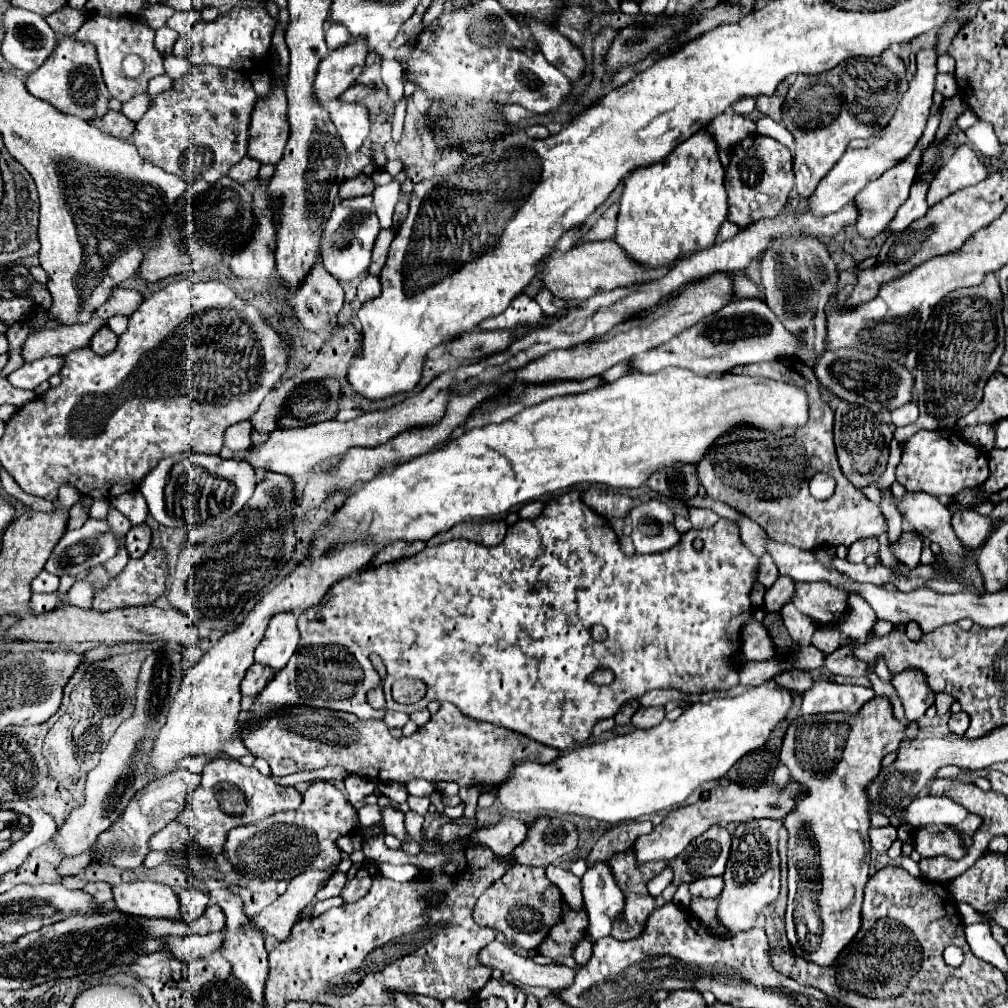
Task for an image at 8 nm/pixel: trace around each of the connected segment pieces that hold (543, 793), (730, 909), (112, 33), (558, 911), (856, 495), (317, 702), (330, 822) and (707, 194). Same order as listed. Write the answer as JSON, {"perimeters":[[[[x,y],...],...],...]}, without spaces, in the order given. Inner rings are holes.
{"perimeters":[[[[767,680],[757,688],[735,698],[713,698],[711,702],[695,702],[677,720],[663,720],[653,728],[631,730],[629,734],[615,736],[609,740],[593,742],[587,746],[577,746],[563,752],[549,764],[519,762],[511,768],[507,780],[497,786],[497,800],[513,814],[527,814],[533,810],[553,810],[563,814],[577,814],[595,818],[601,822],[635,822],[659,810],[671,810],[681,806],[689,794],[703,782],[721,778],[739,758],[761,748],[771,730],[779,720],[785,718],[791,708],[791,692]]],[[[751,820],[751,826],[737,828],[731,844],[731,856],[727,862],[727,870],[723,874],[725,888],[719,902],[719,920],[731,930],[731,934],[739,934],[749,930],[763,910],[763,906],[775,902],[779,896],[779,830],[783,828],[783,820]]],[[[89,16],[87,22],[75,32],[75,38],[77,40],[87,40],[87,42],[93,42],[95,48],[97,48],[97,56],[99,56],[99,64],[101,64],[101,70],[103,70],[103,80],[107,84],[107,90],[113,98],[117,98],[119,102],[129,102],[133,96],[137,94],[145,94],[147,92],[147,84],[151,78],[155,76],[161,76],[165,74],[165,68],[163,68],[163,54],[155,48],[153,44],[153,38],[155,38],[155,30],[149,28],[143,20],[139,18],[133,18],[133,16],[125,16],[125,18],[109,18],[109,16]],[[127,54],[137,54],[143,58],[145,62],[145,72],[143,76],[139,76],[137,80],[129,80],[129,78],[123,78],[121,74],[121,60],[123,56]]],[[[513,866],[505,872],[503,878],[491,884],[479,898],[473,908],[473,920],[479,926],[489,926],[501,930],[513,946],[521,950],[537,950],[539,944],[547,938],[547,932],[563,916],[563,896],[557,886],[545,876],[545,868],[531,866]]],[[[781,358],[775,362],[761,362],[749,366],[735,366],[729,374],[739,376],[765,376],[771,380],[785,380],[807,392],[809,420],[803,428],[739,428],[743,436],[739,442],[715,444],[699,460],[697,476],[709,496],[729,504],[755,520],[777,542],[793,544],[801,550],[815,550],[817,546],[851,546],[857,540],[879,536],[887,530],[887,522],[875,502],[865,498],[841,474],[835,444],[833,444],[833,410],[821,400],[819,382],[813,370],[797,358]],[[815,474],[829,474],[835,478],[837,488],[829,500],[815,500],[809,494],[807,482]]],[[[577,490],[573,492],[565,492],[561,496],[551,498],[543,512],[535,518],[535,520],[519,520],[515,522],[507,534],[505,540],[499,546],[491,546],[485,548],[477,542],[469,542],[469,540],[451,540],[439,546],[425,546],[423,552],[411,556],[411,558],[403,558],[403,560],[395,560],[389,564],[381,564],[377,568],[369,568],[363,570],[355,576],[347,576],[339,582],[335,582],[327,594],[323,596],[323,600],[313,606],[307,608],[301,616],[299,616],[299,632],[301,632],[301,642],[299,648],[295,652],[295,656],[291,656],[289,664],[279,670],[275,674],[275,678],[267,684],[267,688],[255,698],[255,702],[251,704],[251,714],[253,720],[257,722],[259,718],[267,716],[269,712],[275,712],[283,706],[291,706],[291,704],[307,704],[313,708],[327,708],[327,710],[343,710],[343,712],[351,712],[359,718],[383,718],[387,710],[401,710],[401,712],[415,712],[421,708],[427,708],[427,704],[431,700],[447,700],[453,702],[463,714],[475,718],[475,720],[483,720],[483,722],[491,722],[495,726],[503,726],[509,730],[515,730],[519,734],[525,734],[545,746],[557,748],[557,750],[565,750],[565,748],[573,748],[577,744],[583,744],[591,730],[593,724],[601,718],[611,718],[615,716],[615,712],[619,710],[621,704],[625,704],[631,698],[639,698],[643,696],[647,690],[653,688],[677,688],[681,692],[687,694],[701,694],[701,692],[709,692],[709,690],[727,690],[739,684],[739,676],[737,670],[733,668],[733,664],[729,662],[729,658],[733,654],[739,652],[739,632],[741,628],[747,624],[747,620],[753,616],[753,604],[749,600],[751,588],[755,584],[755,576],[757,576],[757,564],[759,558],[755,558],[739,540],[739,528],[729,522],[729,520],[719,520],[713,528],[709,530],[689,530],[683,534],[681,542],[661,554],[651,554],[651,556],[627,556],[621,552],[617,536],[613,532],[613,528],[609,526],[607,520],[603,520],[603,516],[591,512],[591,508],[587,508],[587,504],[583,504],[581,494]],[[701,538],[703,540],[703,548],[695,550],[693,548],[693,540]],[[595,624],[603,624],[607,628],[607,640],[603,642],[595,642],[591,638],[591,628]],[[371,654],[377,654],[383,664],[385,664],[385,680],[383,680],[383,690],[385,690],[385,708],[383,710],[373,710],[367,704],[367,690],[375,688],[381,682],[379,672],[373,668],[371,664]],[[597,668],[609,668],[613,674],[617,674],[617,678],[613,680],[613,684],[607,686],[597,686],[589,682],[589,674],[593,674],[593,670]],[[401,678],[421,678],[427,684],[427,694],[423,700],[419,700],[417,704],[397,704],[391,698],[391,686],[395,680]]],[[[319,780],[305,790],[303,804],[297,810],[277,812],[267,820],[247,826],[243,824],[227,832],[225,856],[229,856],[231,866],[235,866],[235,870],[245,878],[289,882],[299,872],[309,868],[321,870],[339,864],[341,850],[335,846],[335,840],[355,828],[355,814],[355,808],[347,802],[341,790],[329,782]]],[[[701,128],[691,136],[691,140],[681,142],[663,162],[651,166],[635,168],[625,180],[625,188],[621,194],[621,206],[617,216],[617,234],[615,242],[637,262],[645,266],[665,266],[673,262],[679,254],[699,252],[709,248],[715,242],[719,226],[727,216],[727,192],[723,186],[723,166],[719,160],[719,148],[715,140],[711,140],[711,132]]]]}

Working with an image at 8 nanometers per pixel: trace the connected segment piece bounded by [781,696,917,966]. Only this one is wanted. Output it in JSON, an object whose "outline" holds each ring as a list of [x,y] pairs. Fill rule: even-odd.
{"outline":[[[875,696],[859,716],[851,716],[847,712],[833,714],[811,714],[797,716],[785,736],[781,746],[781,762],[789,768],[791,778],[799,780],[807,786],[809,794],[797,802],[797,808],[785,816],[785,828],[789,830],[789,904],[785,914],[785,932],[789,946],[803,960],[811,960],[811,964],[831,966],[839,952],[853,940],[861,926],[861,902],[863,888],[869,872],[869,800],[865,794],[865,786],[879,774],[881,758],[889,752],[895,752],[903,738],[914,738],[917,734],[914,726],[903,726],[893,716],[893,704],[887,696]],[[807,882],[817,884],[815,904],[819,908],[821,918],[821,940],[815,940],[815,928],[805,928],[805,908],[799,908],[803,888]]]}

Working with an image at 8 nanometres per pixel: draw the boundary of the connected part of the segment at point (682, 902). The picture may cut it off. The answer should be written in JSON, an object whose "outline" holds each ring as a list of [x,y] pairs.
{"outline":[[[683,883],[677,889],[672,901],[677,906],[688,910],[690,906],[690,900],[691,894],[689,892],[689,884]]]}

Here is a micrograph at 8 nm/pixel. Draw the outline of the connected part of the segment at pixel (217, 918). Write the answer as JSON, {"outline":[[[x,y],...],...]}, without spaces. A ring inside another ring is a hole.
{"outline":[[[209,904],[203,916],[195,920],[193,924],[183,924],[183,934],[211,934],[211,932],[221,932],[225,926],[225,916],[217,904]]]}

